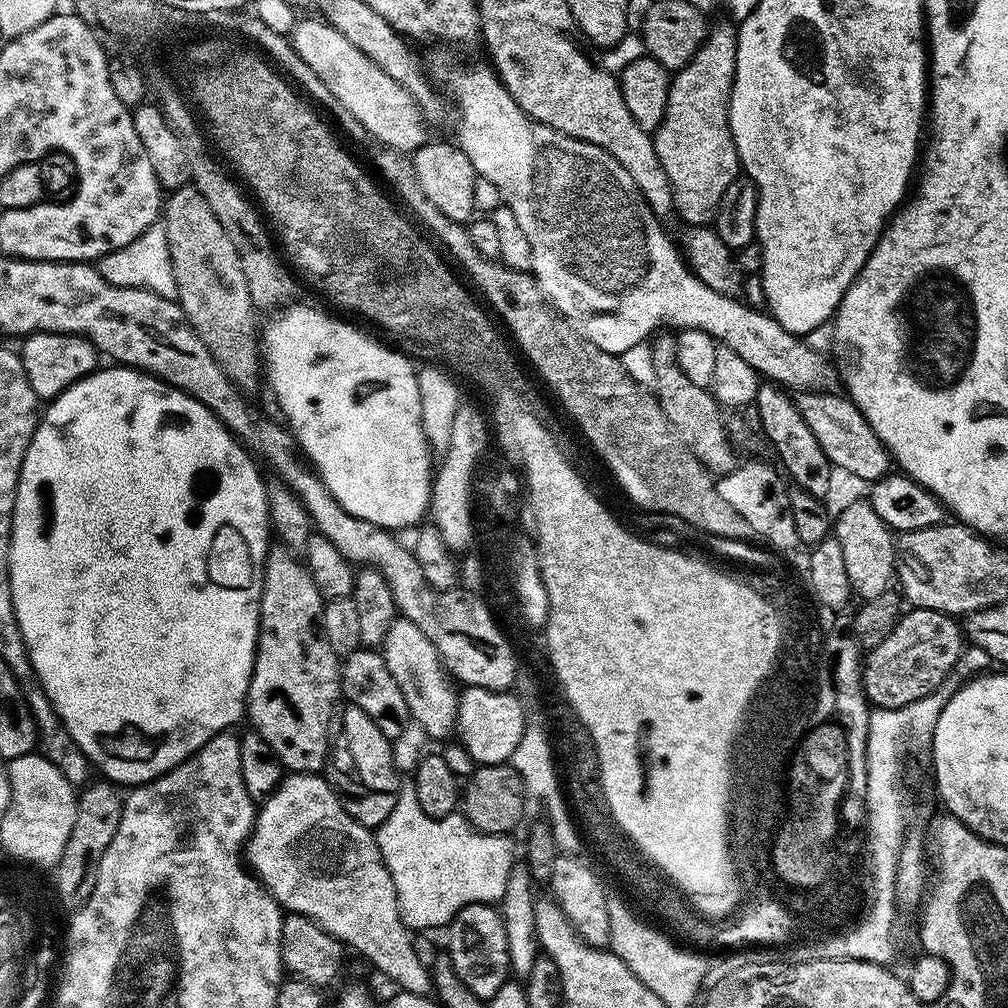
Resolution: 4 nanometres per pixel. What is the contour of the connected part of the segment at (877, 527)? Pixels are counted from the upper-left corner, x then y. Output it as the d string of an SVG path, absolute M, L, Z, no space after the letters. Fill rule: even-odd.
M864 498L846 505L840 517L835 517L834 538L842 546L843 562L853 593L863 601L885 595L898 572L896 540L888 524L874 514L874 506Z

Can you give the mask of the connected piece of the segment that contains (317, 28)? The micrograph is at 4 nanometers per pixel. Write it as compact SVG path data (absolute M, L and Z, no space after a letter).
M299 19L290 33L290 43L334 98L362 123L377 143L411 154L427 141L426 122L412 95L327 21Z

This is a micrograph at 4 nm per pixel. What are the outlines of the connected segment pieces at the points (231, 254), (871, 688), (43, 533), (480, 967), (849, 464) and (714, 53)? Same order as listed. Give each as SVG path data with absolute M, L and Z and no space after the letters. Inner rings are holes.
M185 186L175 189L169 196L172 197L169 200L167 197L162 208L162 223L172 259L172 273L176 283L175 299L194 326L198 338L202 338L202 342L210 350L214 362L218 362L221 370L241 392L251 394L262 384L262 344L258 339L258 328L256 332L257 313L252 307L250 290L246 286L246 274L242 274L242 262L238 262L234 242L230 242L226 230L222 230L222 222L214 218L214 210L210 210L198 189Z
M909 607L899 617L898 623L888 637L878 647L871 649L863 661L863 687L868 694L873 692L912 692L923 694L934 691L942 684L946 674L957 662L966 647L966 637L961 621L947 612L929 608Z
M108 366L84 376L78 382L74 382L65 392L55 396L43 409L39 417L36 433L32 436L30 446L26 450L26 458L22 462L20 481L16 487L16 505L12 511L12 545L8 547L8 581L12 587L12 612L16 616L16 625L24 639L24 648L28 652L28 661L32 663L32 671L35 672L37 681L42 686L46 698L54 706L58 718L64 723L64 728L78 742L82 754L86 754L89 765L96 768L103 779L117 785L135 786L149 784L157 780L162 774L174 770L182 762L186 762L206 742L210 742L218 735L227 733L231 724L243 721L246 716L246 701L248 687L252 677L252 667L256 661L256 635L260 632L260 596L263 594L264 566L267 562L270 549L270 525L268 523L268 495L264 489L265 477L260 477L256 469L257 461L253 459L247 448L229 432L228 428L218 417L211 412L202 402L198 402L192 396L188 396L180 388L174 388L171 384L138 368L127 366Z
M484 903L467 904L453 917L446 933L446 951L451 957L455 973L476 997L491 999L510 974L509 948L504 920L501 919L499 911L493 905Z
M804 390L795 397L796 405L801 414L806 418L806 426L810 426L810 430L814 430L814 438L818 438L818 446L822 446L822 454L826 454L826 458L832 463L833 469L839 470L840 468L844 472L849 472L852 476L857 476L860 480L868 480L867 482L875 482L881 480L883 476L889 475L890 457L886 445L878 438L878 434L874 434L874 430L870 426L870 422L866 422L866 418L860 413L860 409L852 403L851 399L847 395L841 394L841 396L832 396L836 394L829 394L824 390Z
M732 22L728 24L713 23L708 29L708 35L705 36L700 49L694 54L694 58L690 58L690 62L686 62L684 68L679 69L672 76L672 85L668 91L666 98L666 114L662 118L659 128L654 133L654 143L656 146L656 153L658 154L658 162L662 162L662 170L666 170L666 178L670 178L670 186L672 187L672 203L674 205L675 215L681 216L688 226L708 226L716 219L716 211L722 202L722 194L726 194L726 186L730 186L732 180L737 179L741 175L742 169L740 166L740 159L738 158L738 150L734 146L734 138L732 131L728 125L728 107L732 101L732 87L734 86L734 78L736 77L736 33L738 31L737 25Z

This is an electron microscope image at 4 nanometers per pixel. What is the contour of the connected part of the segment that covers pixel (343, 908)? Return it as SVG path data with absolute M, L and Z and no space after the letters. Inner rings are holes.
M298 772L288 774L283 777L280 784L273 789L270 796L259 805L256 822L252 826L252 833L248 835L248 843L246 845L246 864L253 876L267 888L268 893L274 897L277 904L285 913L293 916L305 916L314 921L319 928L325 928L327 932L340 941L341 944L352 948L356 952L361 952L378 971L384 976L389 976L397 985L397 989L413 992L415 996L428 996L433 991L434 985L427 967L418 962L413 944L414 936L407 925L404 924L403 918L400 916L399 902L396 897L395 884L391 880L390 870L384 864L383 856L379 852L379 846L376 844L375 835L369 829L364 828L354 818L350 818L350 814L344 809L343 802L340 801L337 789L331 783L324 781L325 777L320 774L310 772Z

